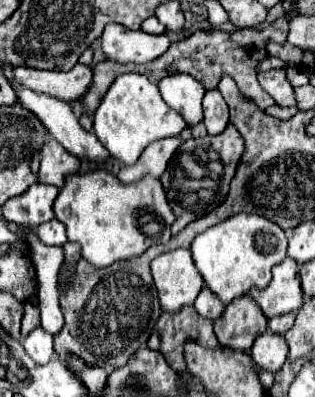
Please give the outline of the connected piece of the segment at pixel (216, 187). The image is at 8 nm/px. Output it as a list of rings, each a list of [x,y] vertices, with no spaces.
[[[227,125],[227,129],[215,137],[207,135],[205,139],[189,139],[175,151],[165,173],[161,175],[161,185],[175,213],[175,221],[171,225],[173,235],[177,235],[189,221],[195,221],[197,217],[209,213],[225,199],[241,153],[243,137],[237,133],[237,129],[233,129],[233,125]]]

